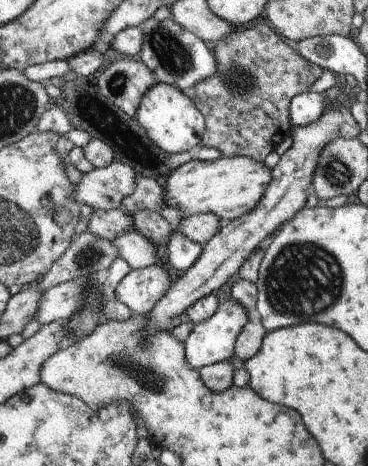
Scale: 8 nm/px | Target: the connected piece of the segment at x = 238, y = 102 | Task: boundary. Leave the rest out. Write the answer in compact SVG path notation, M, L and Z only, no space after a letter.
M259 21L244 28L236 28L230 36L217 42L214 51L216 59L219 60L218 73L199 82L194 88L195 106L206 118L206 133L198 147L216 148L221 157L243 155L262 163L293 132L290 130L291 114L288 114L290 100L294 100L300 92L309 91L320 78L322 68L298 56L292 46L288 46L268 24Z

